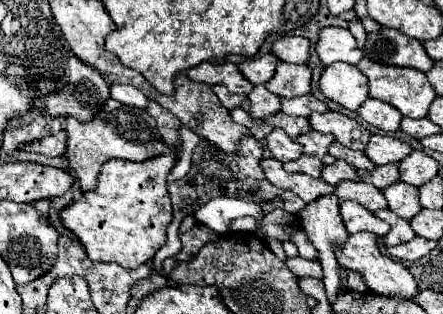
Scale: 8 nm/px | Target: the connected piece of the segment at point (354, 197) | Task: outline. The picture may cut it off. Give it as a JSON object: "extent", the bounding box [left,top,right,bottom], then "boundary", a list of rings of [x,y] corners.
{"extent":[336,182,386,212],"boundary":[[[340,182],[340,184],[336,184],[336,196],[340,198],[340,202],[344,202],[344,200],[358,202],[360,206],[364,206],[370,212],[374,212],[378,208],[386,208],[384,194],[380,190],[376,190],[376,186],[366,184],[366,182]]]}

